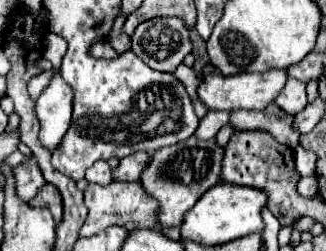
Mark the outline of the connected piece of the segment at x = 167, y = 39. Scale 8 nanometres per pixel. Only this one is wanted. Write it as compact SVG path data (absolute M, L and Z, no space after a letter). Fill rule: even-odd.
M154 17L132 33L132 51L156 71L176 71L192 51L190 33L178 17Z

